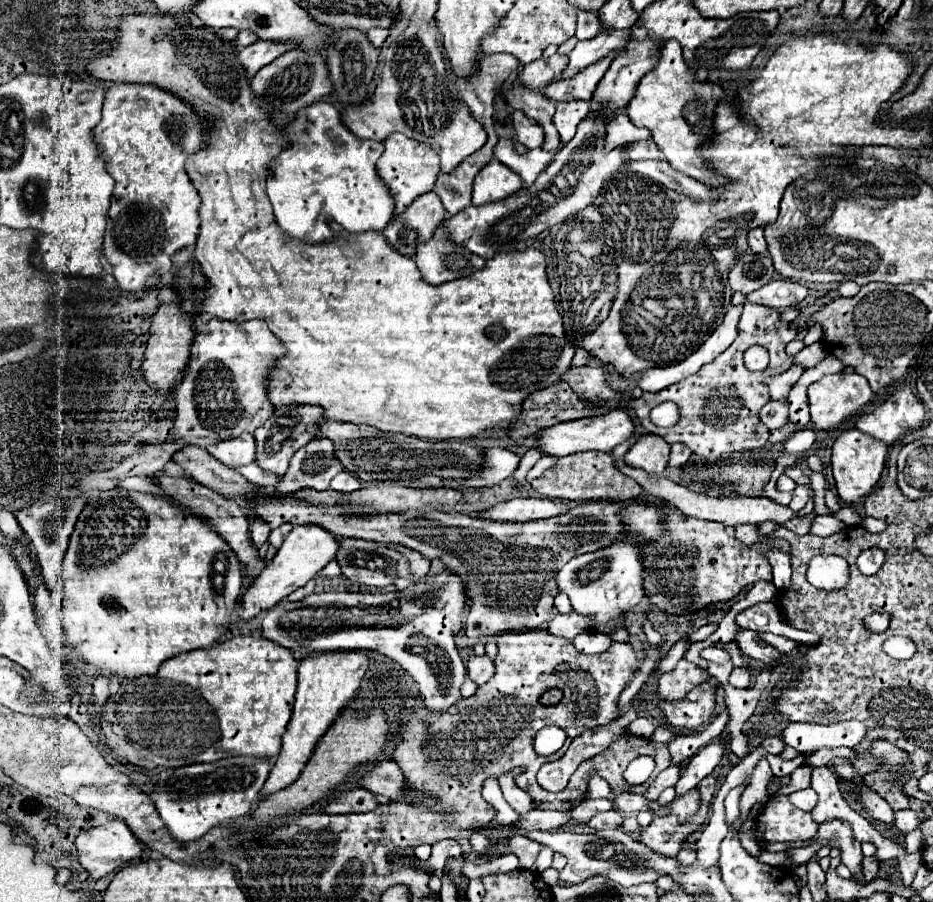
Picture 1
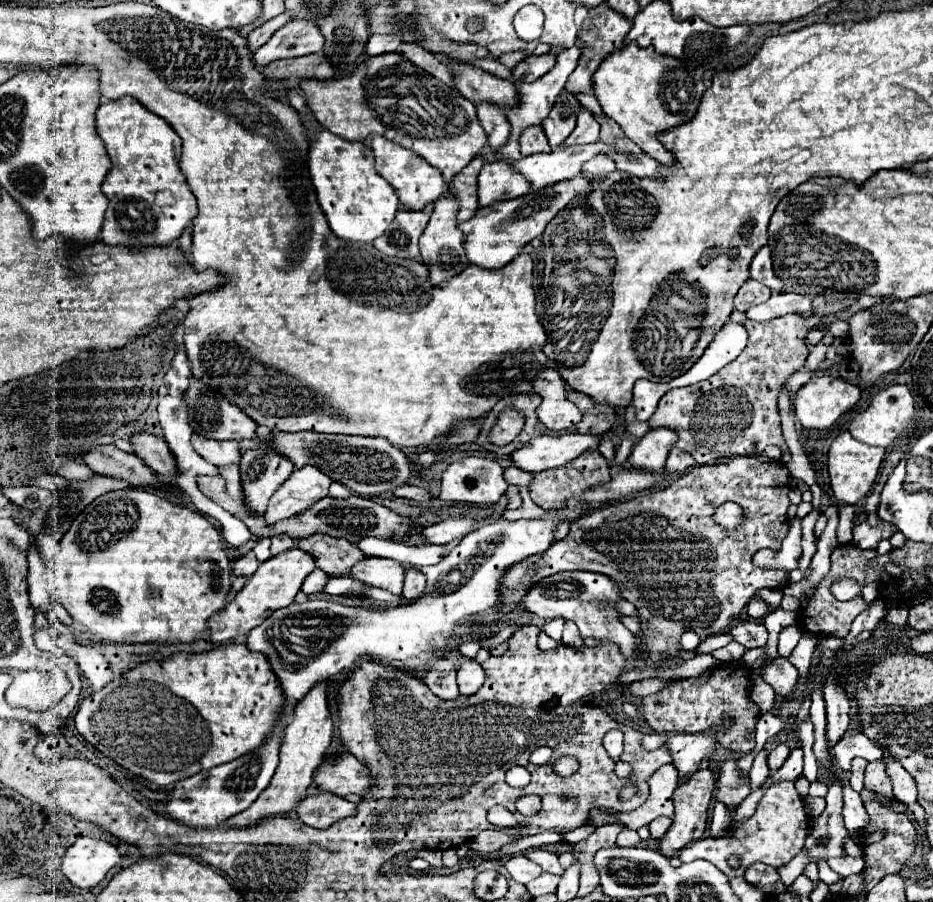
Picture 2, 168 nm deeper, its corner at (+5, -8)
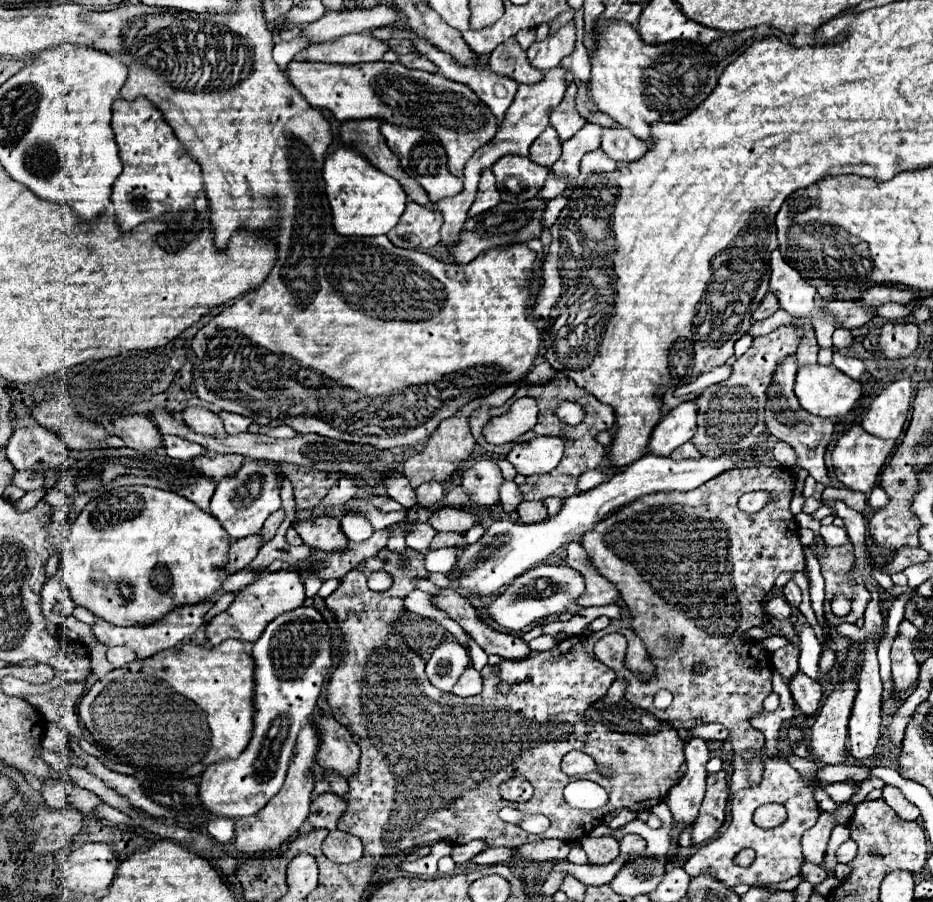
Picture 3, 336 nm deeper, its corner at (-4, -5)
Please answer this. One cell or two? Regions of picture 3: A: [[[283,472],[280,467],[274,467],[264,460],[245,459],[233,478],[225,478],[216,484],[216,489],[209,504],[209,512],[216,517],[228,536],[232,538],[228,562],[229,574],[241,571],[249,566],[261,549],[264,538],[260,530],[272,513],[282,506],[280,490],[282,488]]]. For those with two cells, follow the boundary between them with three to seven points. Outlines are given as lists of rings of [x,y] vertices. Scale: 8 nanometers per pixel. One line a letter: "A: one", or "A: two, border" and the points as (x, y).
A: two, border (259, 532), (245, 536), (232, 540)

